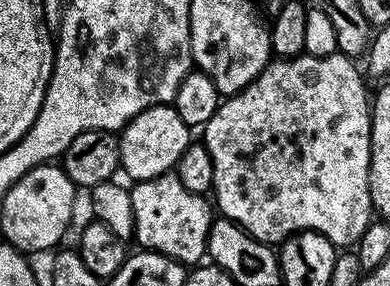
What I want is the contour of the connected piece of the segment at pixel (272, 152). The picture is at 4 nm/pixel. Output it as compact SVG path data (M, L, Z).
M337 50L337 51L336 51L336 52L335 52L335 53L334 53L334 54L330 54L330 55L329 55L329 56L310 56L310 55L307 55L307 54L301 54L301 55L298 55L298 56L290 56L290 57L287 57L287 58L273 58L273 59L271 59L271 60L269 60L269 62L268 62L268 64L267 64L267 65L266 65L266 67L264 67L264 69L263 69L263 70L262 70L262 74L258 74L258 78L254 78L254 82L250 82L250 84L249 84L249 85L248 85L248 86L246 86L246 87L245 87L245 88L243 88L243 89L242 89L242 90L241 90L241 92L235 92L235 94L234 94L234 95L232 95L232 96L230 96L230 97L227 97L227 98L224 98L224 99L221 99L221 101L220 101L220 105L219 105L219 106L218 106L218 110L214 110L214 118L210 118L210 122L209 122L209 123L208 123L208 124L206 124L206 125L203 125L203 128L202 128L202 132L204 132L204 136L202 136L202 143L204 143L204 145L205 145L205 146L206 146L206 150L210 150L210 158L214 158L214 186L213 186L213 187L212 187L212 192L213 192L213 193L214 193L214 197L215 197L215 196L216 196L216 200L215 200L215 199L214 199L214 204L215 204L215 207L216 207L216 208L217 208L217 209L219 209L219 211L220 211L220 208L221 208L221 210L222 210L222 211L224 211L224 212L221 212L221 213L223 213L223 215L224 215L224 216L225 216L225 217L227 217L227 219L229 219L229 220L233 220L233 221L234 221L234 223L236 223L236 225L237 225L237 226L239 226L239 227L240 227L240 228L243 228L243 229L244 229L244 231L245 231L245 232L249 232L249 234L251 234L251 236L253 236L253 238L254 238L254 239L255 239L255 240L260 240L260 241L262 241L262 242L263 242L263 244L270 244L270 245L273 245L273 246L276 246L276 245L279 245L279 244L280 244L280 243L281 243L281 242L283 242L283 241L285 241L285 240L287 240L287 239L288 239L288 237L289 237L289 236L293 236L293 235L294 235L294 233L295 233L295 232L317 232L317 233L318 233L318 234L322 234L322 235L323 235L323 236L325 236L325 238L327 238L327 239L328 239L328 241L330 241L330 242L331 242L331 244L334 244L334 245L337 245L337 246L352 246L352 245L355 245L355 243L356 243L356 241L358 241L358 240L360 240L360 239L361 239L361 238L362 238L362 234L363 234L363 233L364 233L364 232L365 232L365 230L367 230L367 228L368 228L368 225L369 225L369 223L370 223L370 221L371 221L371 220L372 220L372 219L373 219L373 216L374 216L374 209L373 209L373 206L372 206L372 199L371 199L371 198L370 198L370 158L371 158L371 157L372 157L372 110L371 110L371 107L370 107L370 88L369 88L369 92L368 92L368 88L367 88L367 86L366 86L366 85L364 85L364 80L365 80L365 77L364 77L364 76L363 76L363 75L362 75L362 72L361 72L361 76L362 76L362 77L360 77L360 72L359 72L359 70L358 70L358 69L356 69L356 64L357 64L357 61L356 61L356 60L355 60L355 59L353 59L353 57L351 57L351 56L345 56L345 55L344 55L344 53L343 53L343 52L341 52L341 51L339 51L339 50Z

